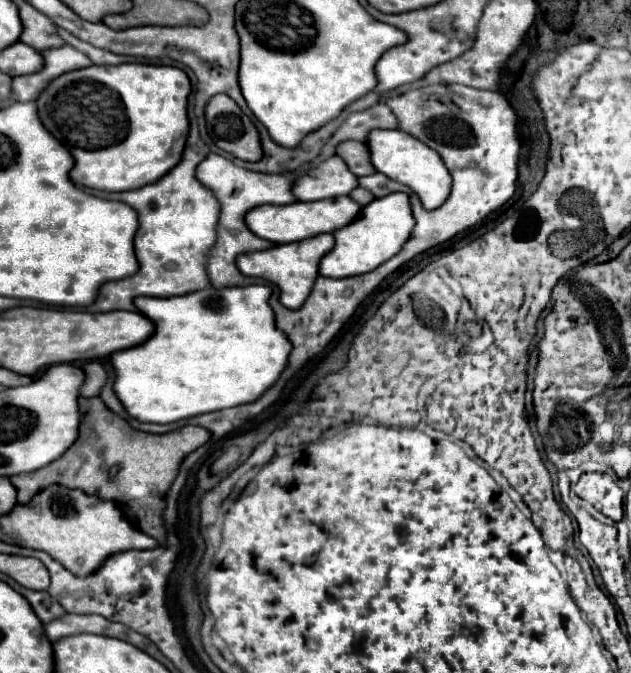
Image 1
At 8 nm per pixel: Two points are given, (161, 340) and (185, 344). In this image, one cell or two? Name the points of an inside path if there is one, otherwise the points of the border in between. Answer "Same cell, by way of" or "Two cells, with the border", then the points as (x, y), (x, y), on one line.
Same cell, by way of (171, 351)

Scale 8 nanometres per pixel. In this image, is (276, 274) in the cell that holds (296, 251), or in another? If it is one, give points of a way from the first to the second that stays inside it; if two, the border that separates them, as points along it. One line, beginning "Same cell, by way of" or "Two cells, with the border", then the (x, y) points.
Same cell, by way of (286, 266)

